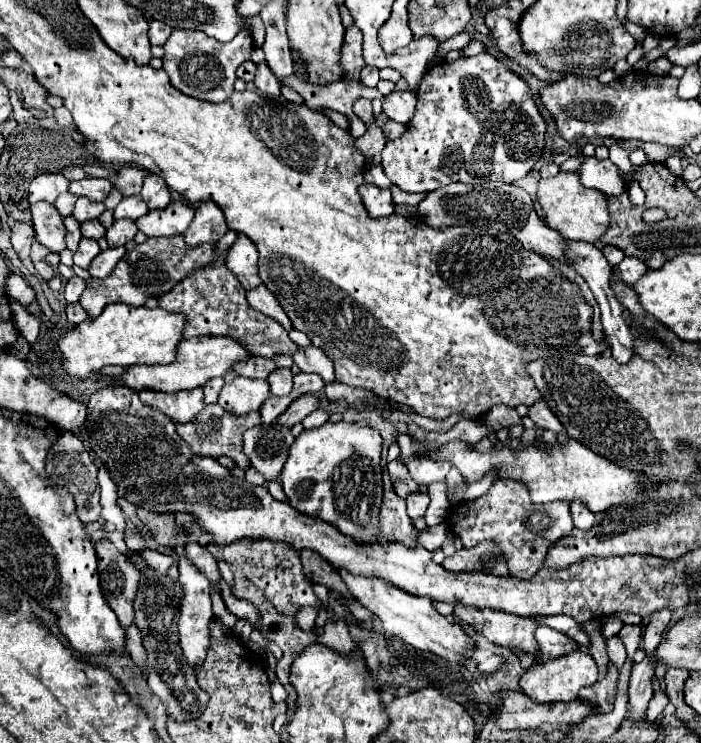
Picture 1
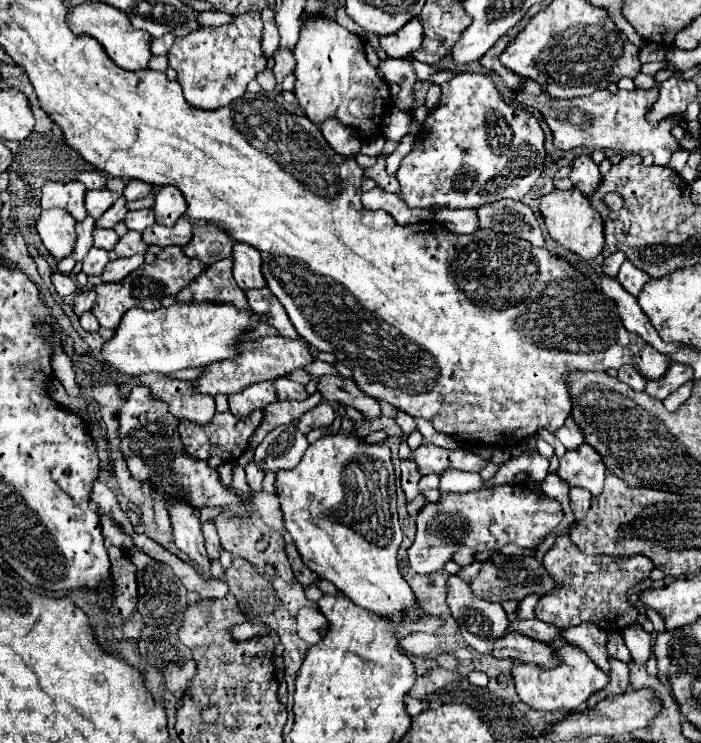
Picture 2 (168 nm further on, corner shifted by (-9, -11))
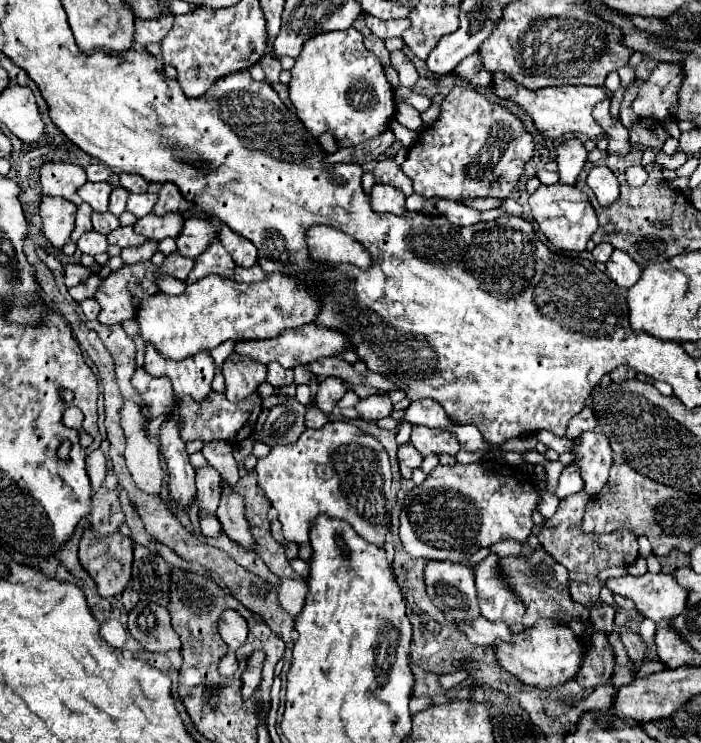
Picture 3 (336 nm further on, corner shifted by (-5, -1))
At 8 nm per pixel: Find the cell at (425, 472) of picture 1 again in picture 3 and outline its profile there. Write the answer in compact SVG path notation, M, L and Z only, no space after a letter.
M414 426L410 442L414 444L414 448L422 456L428 456L428 454L438 454L438 456L452 454L452 456L456 456L460 450L454 434L444 432L444 430L432 430L426 426Z

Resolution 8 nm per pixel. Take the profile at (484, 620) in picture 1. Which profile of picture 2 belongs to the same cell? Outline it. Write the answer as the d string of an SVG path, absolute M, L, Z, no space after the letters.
M450 576L446 582L446 604L450 608L450 614L454 616L454 620L460 626L460 632L464 636L464 640L478 652L488 654L492 652L492 644L496 638L506 634L506 626L508 626L508 618L504 608L500 608L500 604L492 604L486 600L480 600L478 596L472 594L472 588L468 586L468 582L464 582L458 576Z

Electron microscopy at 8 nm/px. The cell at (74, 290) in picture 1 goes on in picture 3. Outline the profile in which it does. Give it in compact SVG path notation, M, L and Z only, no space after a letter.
M90 276L86 282L68 288L68 294L72 296L74 302L82 302L86 298L92 298L94 292L98 290L98 286L100 286L100 276Z

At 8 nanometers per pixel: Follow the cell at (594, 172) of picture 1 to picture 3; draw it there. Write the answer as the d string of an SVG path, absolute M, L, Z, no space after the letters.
M572 138L566 144L556 148L556 162L560 166L558 174L560 174L560 182L562 184L574 184L578 180L578 174L582 172L586 160L588 160L588 152L582 144L580 138Z

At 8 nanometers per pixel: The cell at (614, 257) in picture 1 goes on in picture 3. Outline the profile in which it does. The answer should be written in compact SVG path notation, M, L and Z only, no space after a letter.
M602 242L602 244L598 244L598 246L594 248L592 256L594 256L594 260L598 260L598 262L608 262L608 258L610 258L612 252L614 252L614 246L608 244L608 242Z

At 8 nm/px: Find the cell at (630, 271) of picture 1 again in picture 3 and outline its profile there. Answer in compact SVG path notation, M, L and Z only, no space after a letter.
M614 250L606 268L608 268L608 276L624 288L634 286L642 272L640 266L636 266L636 262L632 262L632 258L628 258L628 254L624 254L624 250Z

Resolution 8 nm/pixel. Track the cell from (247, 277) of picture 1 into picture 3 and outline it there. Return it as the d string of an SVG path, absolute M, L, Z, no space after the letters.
M220 226L218 238L228 250L228 254L232 254L232 260L236 262L236 266L252 268L256 264L258 250L256 246L252 246L252 242L248 242L248 238L236 234L234 230L228 230L228 226Z

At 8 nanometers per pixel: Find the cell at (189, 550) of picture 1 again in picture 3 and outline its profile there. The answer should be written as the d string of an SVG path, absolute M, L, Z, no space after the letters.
M208 466L196 470L196 488L198 488L198 508L202 514L214 514L220 502L220 474Z

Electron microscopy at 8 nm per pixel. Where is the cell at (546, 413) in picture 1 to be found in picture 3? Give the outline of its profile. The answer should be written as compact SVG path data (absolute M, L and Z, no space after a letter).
M584 408L582 412L578 412L566 426L566 436L568 438L576 438L580 436L582 432L588 432L588 430L594 430L596 426L596 418L592 414L590 408Z

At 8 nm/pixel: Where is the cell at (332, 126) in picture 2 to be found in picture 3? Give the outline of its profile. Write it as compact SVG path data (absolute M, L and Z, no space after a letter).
M324 132L322 136L320 136L320 146L324 148L324 150L328 150L328 154L334 154L334 152L338 152L338 140L336 140L336 136L334 134L330 134L330 132Z

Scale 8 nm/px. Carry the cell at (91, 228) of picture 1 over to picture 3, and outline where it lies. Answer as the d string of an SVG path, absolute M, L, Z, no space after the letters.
M92 214L92 226L94 226L94 230L96 232L100 232L100 234L110 234L114 228L118 228L120 226L120 222L118 222L118 218L116 216L112 216L112 214Z

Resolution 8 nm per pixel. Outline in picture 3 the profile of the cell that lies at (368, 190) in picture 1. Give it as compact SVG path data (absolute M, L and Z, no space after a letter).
M374 184L370 192L370 206L374 212L390 212L390 214L406 214L406 196L402 190L386 184Z

